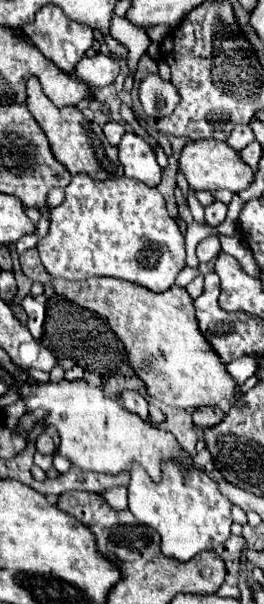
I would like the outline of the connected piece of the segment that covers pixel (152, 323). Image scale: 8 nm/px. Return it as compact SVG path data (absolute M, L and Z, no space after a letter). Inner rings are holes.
M37 248L23 252L19 256L19 262L23 274L33 282L39 282L43 286L51 284L55 294L59 294L61 298L67 298L69 302L91 312L97 312L109 322L111 330L117 334L127 350L131 368L147 384L147 392L151 396L183 410L195 410L203 404L215 406L221 400L229 400L231 404L235 404L239 400L235 380L225 372L219 356L211 350L211 346L199 332L193 300L189 298L185 288L173 284L167 292L155 294L139 284L131 284L119 278L95 276L81 282L57 280L51 278L47 270L43 270Z

